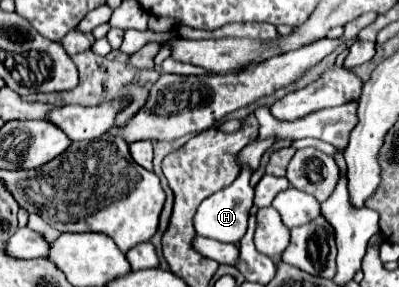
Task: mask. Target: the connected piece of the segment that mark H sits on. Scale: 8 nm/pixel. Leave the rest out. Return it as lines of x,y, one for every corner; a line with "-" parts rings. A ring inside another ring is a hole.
243,167
241,175
225,189
217,191
215,195
207,197
199,207
193,217
193,227
195,233
201,237
209,237
221,243
239,243
241,237
247,231
247,219
249,219
249,209
253,205
253,187
249,185
251,169

